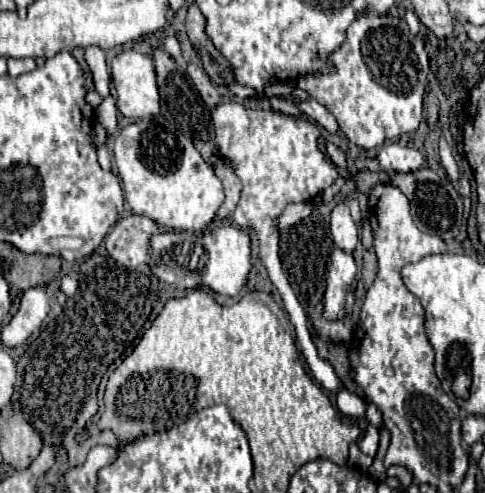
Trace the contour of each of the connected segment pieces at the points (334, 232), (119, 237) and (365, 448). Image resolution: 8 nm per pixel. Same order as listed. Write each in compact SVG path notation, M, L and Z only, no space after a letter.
M339 202L331 212L331 236L337 248L353 252L359 242L359 230L349 214L349 206Z
M127 216L121 218L105 244L109 242L109 256L127 268L137 268L147 264L151 252L151 238L159 234L159 226L147 216Z
M371 424L371 432L365 432L363 440L359 442L359 448L361 448L361 452L363 452L363 454L375 456L377 446L379 446L379 428Z

